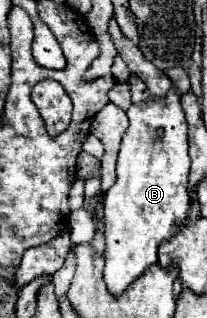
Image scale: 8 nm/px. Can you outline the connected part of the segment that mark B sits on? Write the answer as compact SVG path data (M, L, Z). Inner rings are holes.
M171 88L165 98L151 98L127 110L129 128L123 134L117 182L105 194L105 268L103 280L113 296L121 296L149 266L157 264L161 242L179 232L189 212L189 154L187 122L179 104L179 92ZM163 130L163 138L157 132Z

